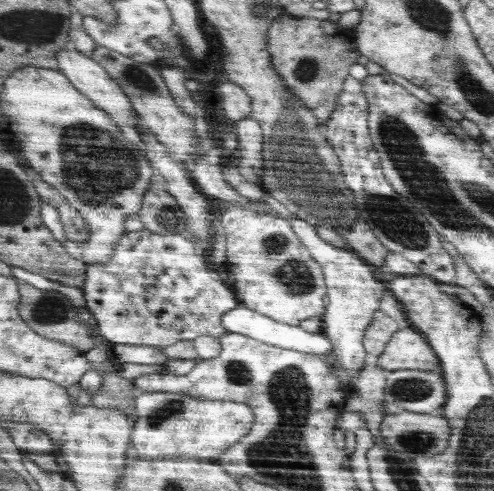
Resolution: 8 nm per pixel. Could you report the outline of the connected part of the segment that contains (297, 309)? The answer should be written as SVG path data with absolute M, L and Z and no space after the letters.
M226 206L219 219L226 235L224 265L235 278L232 287L238 303L290 326L325 314L326 284L320 263L296 236L290 219L250 206Z

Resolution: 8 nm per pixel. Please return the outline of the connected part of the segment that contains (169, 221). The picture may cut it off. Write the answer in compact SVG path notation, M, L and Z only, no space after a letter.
M151 183L148 186L148 190L144 193L141 212L138 216L144 223L144 229L161 235L180 235L187 225L187 216L182 212L176 199L158 183Z

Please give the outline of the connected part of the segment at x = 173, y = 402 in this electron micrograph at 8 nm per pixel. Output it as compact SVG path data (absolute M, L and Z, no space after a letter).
M148 392L135 399L135 425L132 444L139 458L164 458L164 456L194 456L200 460L214 460L226 448L237 444L246 436L256 420L252 407L242 402L197 399L182 393Z

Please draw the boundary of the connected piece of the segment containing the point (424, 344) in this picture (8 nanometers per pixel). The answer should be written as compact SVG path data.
M412 326L399 329L393 339L378 356L376 366L386 371L394 370L430 370L440 369L441 360L425 336Z

